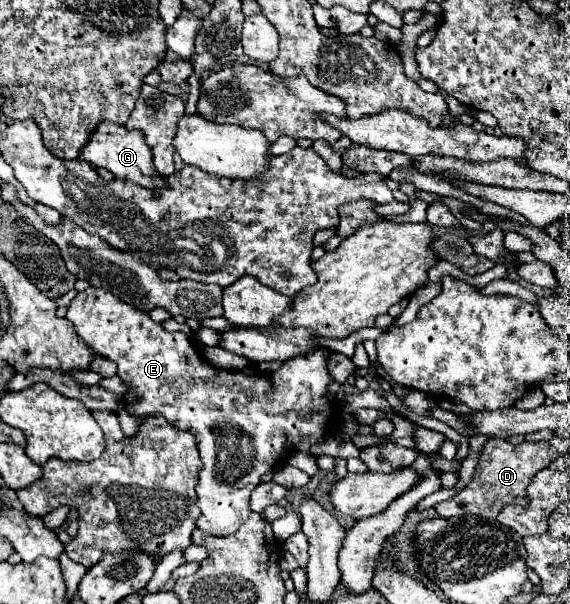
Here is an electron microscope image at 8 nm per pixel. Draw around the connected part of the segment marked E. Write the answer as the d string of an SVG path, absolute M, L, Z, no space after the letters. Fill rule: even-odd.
M88 286L84 292L78 292L76 298L70 302L68 306L68 312L66 312L66 318L74 324L74 330L76 334L90 346L94 348L94 352L98 356L104 356L112 362L116 362L118 366L118 376L130 386L130 396L134 398L134 404L132 408L128 408L130 412L136 412L136 414L148 414L148 412L158 412L162 414L168 424L172 424L174 428L178 430L186 430L186 432L192 432L196 436L196 444L198 444L198 452L200 452L200 460L204 464L202 472L198 474L198 488L196 488L196 494L198 494L198 508L202 510L202 516L198 518L198 528L202 528L204 532L208 534L214 534L214 536L230 536L234 534L250 516L250 494L252 490L260 484L262 476L270 470L274 470L280 462L282 462L282 454L290 454L294 450L300 450L304 454L310 454L310 448L322 440L324 432L332 430L334 424L332 424L332 418L336 414L336 406L330 404L330 400L326 398L326 386L332 382L330 380L330 374L326 372L326 356L322 356L322 352L312 352L310 356L298 356L298 360L286 360L286 364L282 364L280 370L272 372L272 374L262 374L262 376L246 376L242 372L230 372L230 370L222 370L222 368L214 368L206 358L202 358L200 350L192 344L192 340L184 334L184 332L166 332L160 324L152 322L150 316L146 316L144 312L132 308L130 304L122 304L122 300L116 300L116 296L112 296L112 292L106 292L102 288L94 288L94 286Z

